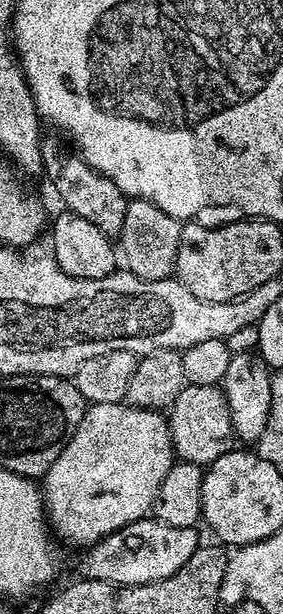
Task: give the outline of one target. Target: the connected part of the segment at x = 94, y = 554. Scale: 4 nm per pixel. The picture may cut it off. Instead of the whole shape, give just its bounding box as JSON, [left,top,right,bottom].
[85,519,199,585]

